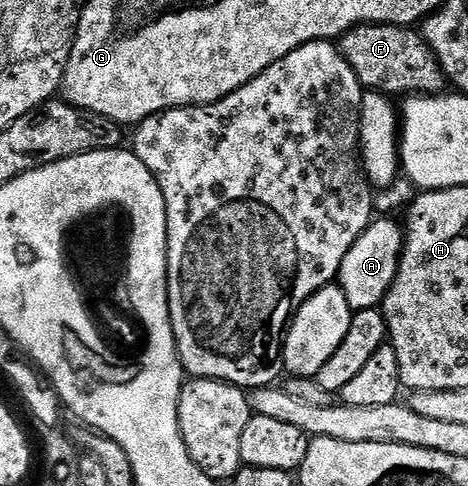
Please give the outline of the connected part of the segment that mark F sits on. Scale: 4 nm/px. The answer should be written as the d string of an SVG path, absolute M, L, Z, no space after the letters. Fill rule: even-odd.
M360 24L351 28L339 37L338 47L341 54L350 62L350 66L360 79L365 89L373 92L383 92L389 98L407 97L409 94L422 96L439 96L449 87L450 81L440 65L440 58L436 56L427 40L415 27L402 24Z

